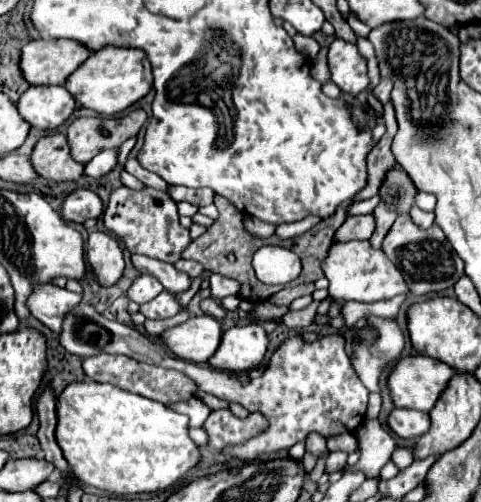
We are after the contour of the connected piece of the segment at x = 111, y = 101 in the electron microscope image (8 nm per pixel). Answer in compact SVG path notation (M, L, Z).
M104 46L92 52L84 66L78 66L68 76L68 82L64 86L80 106L104 116L114 116L124 112L128 106L148 94L148 90L152 88L152 68L142 50Z

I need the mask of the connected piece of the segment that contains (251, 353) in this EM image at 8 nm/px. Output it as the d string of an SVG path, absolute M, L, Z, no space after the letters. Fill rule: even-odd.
M260 324L234 326L222 334L222 342L208 364L222 372L240 374L252 370L262 364L266 354L268 338ZM230 368L246 368L246 370L230 370Z

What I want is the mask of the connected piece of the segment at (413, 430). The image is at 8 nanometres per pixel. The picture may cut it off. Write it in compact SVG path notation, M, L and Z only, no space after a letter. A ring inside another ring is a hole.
M396 408L388 414L388 426L400 438L416 438L430 428L430 418L426 412Z

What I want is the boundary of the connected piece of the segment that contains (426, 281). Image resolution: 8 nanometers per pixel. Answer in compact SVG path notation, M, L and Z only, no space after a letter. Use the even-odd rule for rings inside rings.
M406 214L398 216L388 236L384 238L382 250L396 266L400 266L400 270L404 270L404 278L410 280L410 294L422 296L428 292L440 292L448 286L454 286L464 276L464 262L452 250L444 232L436 224L428 230L420 230Z

